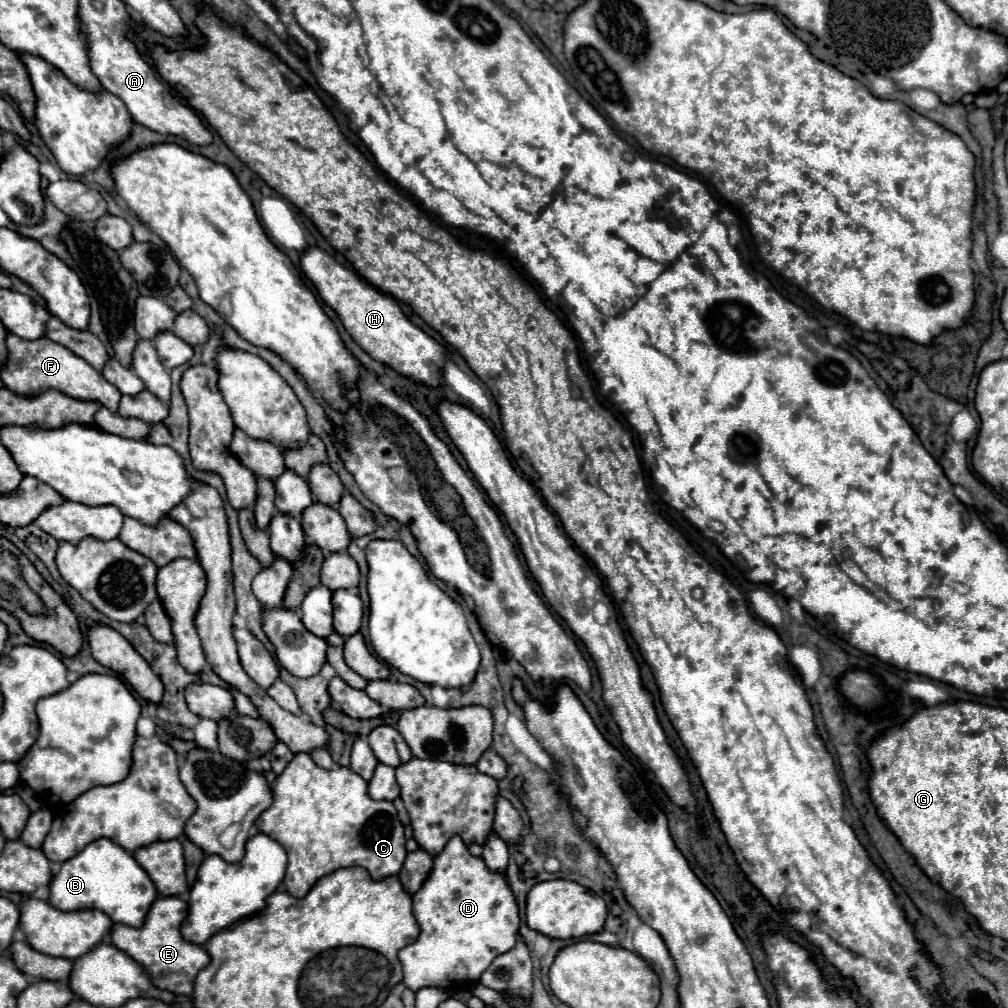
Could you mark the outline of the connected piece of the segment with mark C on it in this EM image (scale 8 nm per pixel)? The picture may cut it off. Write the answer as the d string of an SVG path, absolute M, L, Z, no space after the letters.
M298 753L290 765L278 775L276 785L272 787L274 803L256 819L256 827L274 837L288 855L288 869L284 877L284 885L290 895L304 897L310 887L324 875L340 869L340 867L352 867L362 865L370 871L374 879L384 879L390 875L396 875L404 863L406 857L406 839L404 839L404 827L398 819L396 807L392 801L374 801L368 795L368 783L356 775L350 767L334 767L334 769L322 769L318 767L308 753Z

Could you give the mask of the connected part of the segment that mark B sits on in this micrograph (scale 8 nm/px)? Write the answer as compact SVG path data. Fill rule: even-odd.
M96 839L76 857L64 861L62 869L50 883L50 905L56 909L98 909L104 911L114 923L128 923L130 927L142 927L156 897L158 891L148 873L138 865L132 853L124 851L110 839Z

